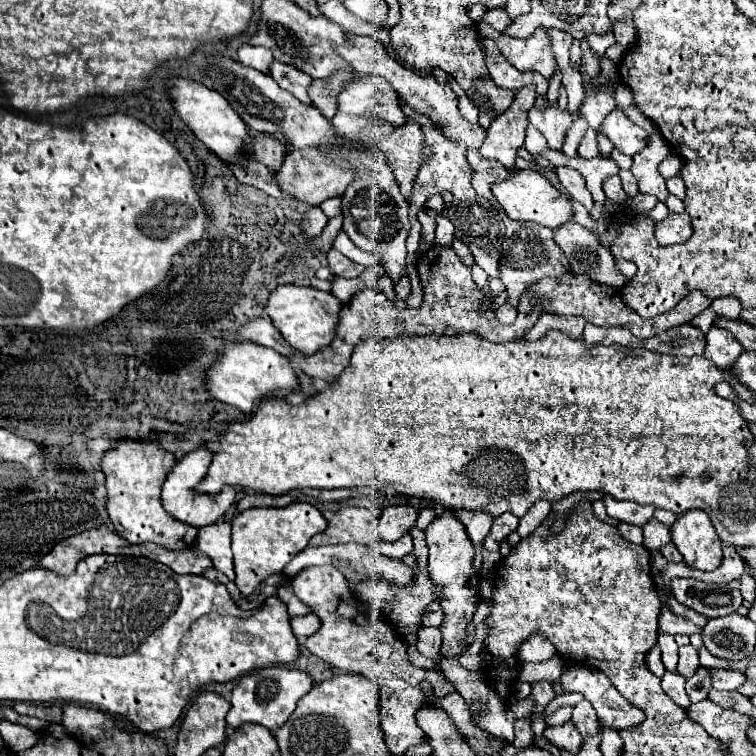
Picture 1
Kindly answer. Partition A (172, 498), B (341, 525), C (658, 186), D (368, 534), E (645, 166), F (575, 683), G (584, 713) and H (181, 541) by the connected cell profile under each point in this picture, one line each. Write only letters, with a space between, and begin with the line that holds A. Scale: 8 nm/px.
A
B D
C E
F
G
H

